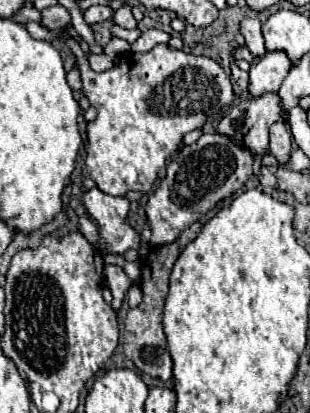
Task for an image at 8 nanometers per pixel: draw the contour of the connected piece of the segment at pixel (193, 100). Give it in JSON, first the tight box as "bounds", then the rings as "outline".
{"bounds":[51,30,237,196],"outline":[[[61,30],[51,32],[71,48],[81,72],[83,94],[97,110],[95,122],[87,124],[85,164],[97,188],[111,196],[125,196],[129,190],[149,192],[167,156],[181,146],[183,136],[211,122],[211,80],[213,92],[217,92],[215,110],[227,110],[237,98],[229,76],[213,58],[191,56],[159,44],[147,54],[123,54],[111,70],[97,74],[89,66],[89,56],[73,38],[67,38]]]}

